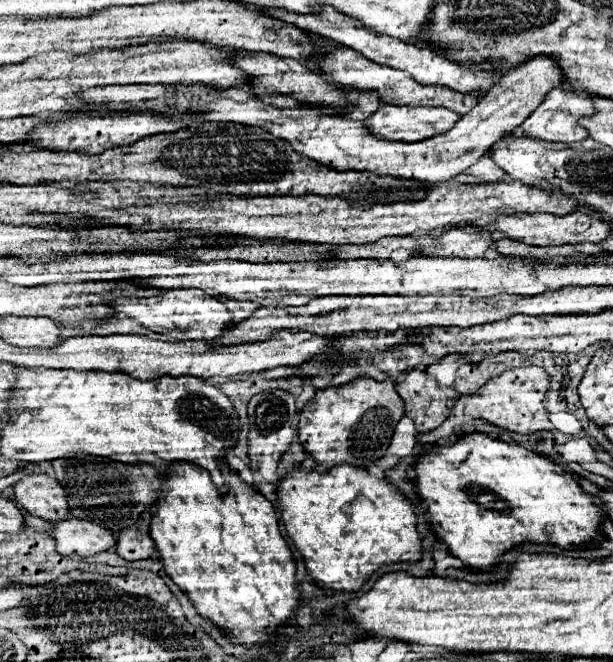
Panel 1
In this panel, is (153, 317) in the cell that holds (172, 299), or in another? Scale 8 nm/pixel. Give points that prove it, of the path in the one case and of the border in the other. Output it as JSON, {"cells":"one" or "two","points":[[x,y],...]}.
{"cells":"one","points":[[159,310]]}

